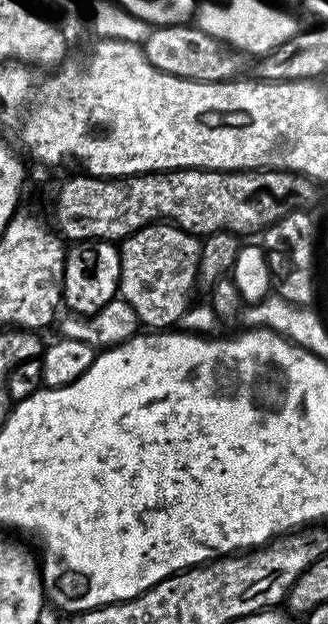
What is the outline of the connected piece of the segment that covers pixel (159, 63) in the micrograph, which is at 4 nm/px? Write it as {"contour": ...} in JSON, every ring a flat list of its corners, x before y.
{"contour":[[195,25,179,27,158,27,148,32,148,38,142,44,146,61,160,69,162,73,170,73,174,77,182,77,186,81,199,83,227,83,241,78,250,62,245,52,223,43,220,39,210,37]]}

